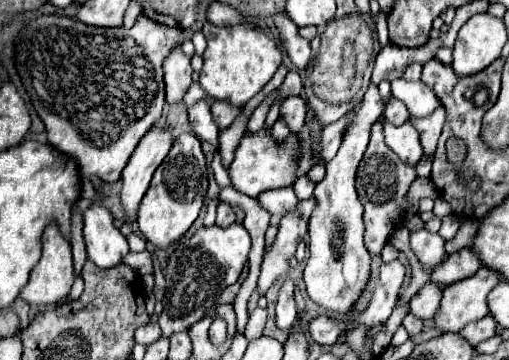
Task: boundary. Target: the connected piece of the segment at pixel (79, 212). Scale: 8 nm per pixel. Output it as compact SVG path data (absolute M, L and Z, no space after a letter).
M80 199L74 207L74 213L72 213L72 255L74 255L74 271L80 273L82 271L82 265L86 261L86 245L84 245L84 239L82 239L82 215L84 215L84 207L90 207L92 201L90 199Z

